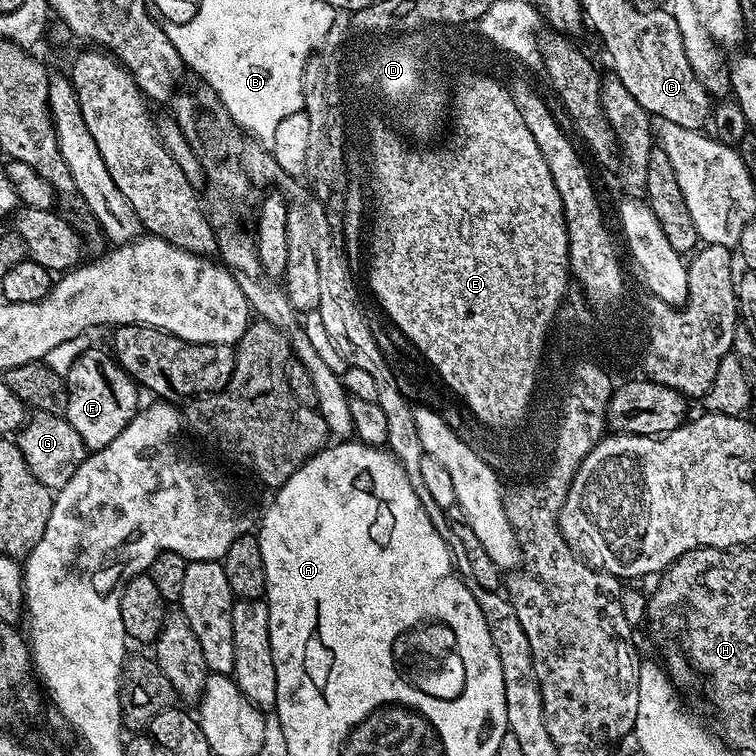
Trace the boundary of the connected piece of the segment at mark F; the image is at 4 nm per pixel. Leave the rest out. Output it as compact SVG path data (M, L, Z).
M89 346L70 366L66 383L68 385L68 410L66 419L74 430L78 430L78 438L82 438L85 449L95 450L104 448L126 426L138 411L136 404L136 392L138 385L132 377L124 373L123 368L116 363L115 359L107 351L99 352L95 346Z

